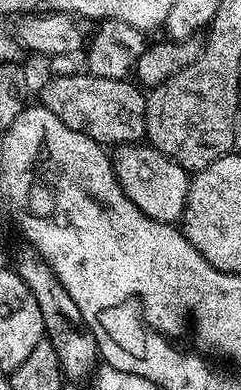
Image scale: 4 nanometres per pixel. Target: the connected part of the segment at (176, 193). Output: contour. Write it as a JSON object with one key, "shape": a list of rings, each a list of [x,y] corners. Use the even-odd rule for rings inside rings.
{"shape":[[[126,143],[115,148],[111,156],[112,172],[120,182],[121,189],[146,213],[146,217],[154,217],[159,223],[175,224],[183,210],[184,197],[190,181],[189,172],[179,167],[172,159],[156,150],[151,145],[137,145]],[[144,146],[144,147],[140,147]]]}

